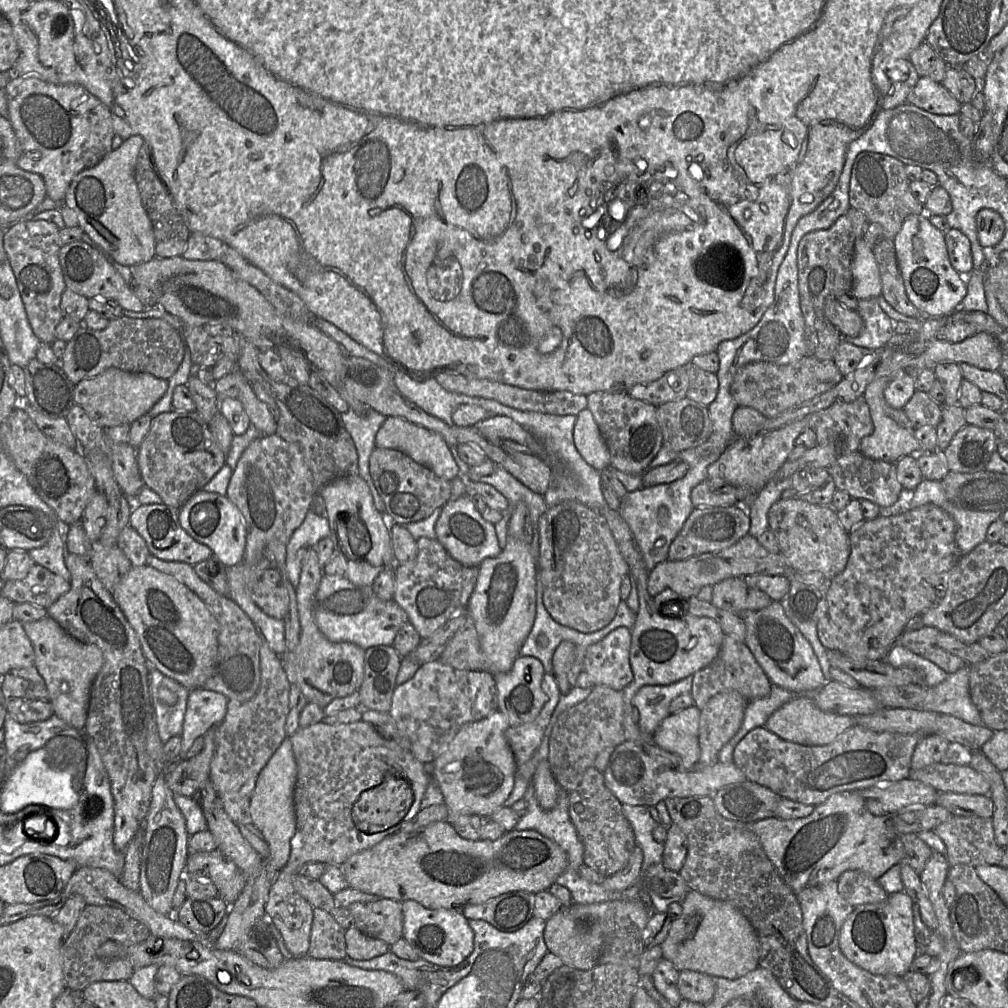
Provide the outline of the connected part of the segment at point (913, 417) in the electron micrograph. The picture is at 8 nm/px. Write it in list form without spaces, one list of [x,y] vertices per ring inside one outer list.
[[[916,390],[903,411],[914,429],[918,429],[923,426],[936,428],[942,419],[942,409],[943,406],[934,401],[929,393]]]

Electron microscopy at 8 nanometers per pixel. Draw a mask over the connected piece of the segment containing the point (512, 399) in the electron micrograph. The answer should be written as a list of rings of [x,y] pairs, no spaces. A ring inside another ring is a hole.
[[[439,374],[436,381],[445,390],[464,394],[471,397],[480,397],[485,399],[495,400],[503,405],[521,411],[540,412],[551,415],[578,415],[578,413],[587,408],[587,397],[584,395],[572,394],[567,391],[535,391],[523,389],[517,386],[494,382],[490,380],[480,380],[474,378],[467,378],[460,374]]]

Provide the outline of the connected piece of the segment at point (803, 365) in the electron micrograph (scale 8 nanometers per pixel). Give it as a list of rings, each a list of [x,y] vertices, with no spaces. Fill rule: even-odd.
[[[807,355],[790,364],[751,362],[736,372],[730,392],[739,407],[751,407],[766,418],[773,418],[785,410],[825,393],[836,386],[844,376],[833,360],[819,360]]]

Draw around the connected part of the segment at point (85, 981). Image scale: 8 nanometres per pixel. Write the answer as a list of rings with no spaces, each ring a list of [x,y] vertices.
[[[86,905],[75,927],[61,945],[60,965],[65,989],[74,994],[81,994],[88,985],[94,982],[128,981],[135,970],[129,960],[124,958],[102,960],[96,955],[96,951],[108,940],[119,942],[124,946],[132,946],[145,941],[149,936],[150,932],[143,923],[119,908],[105,905]]]

